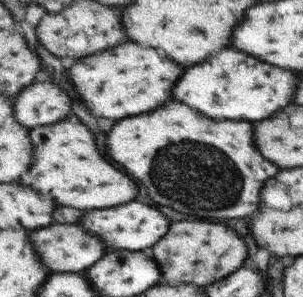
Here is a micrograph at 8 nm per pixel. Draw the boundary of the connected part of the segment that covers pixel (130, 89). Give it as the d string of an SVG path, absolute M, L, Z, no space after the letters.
M127 43L97 53L97 57L81 57L69 69L69 81L77 91L79 101L85 103L93 115L109 117L111 111L111 119L123 119L161 107L171 95L171 85L179 81L183 71L183 65L171 61L165 55L157 55L153 47Z

